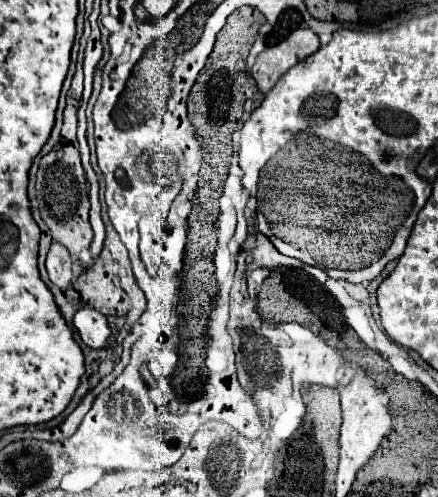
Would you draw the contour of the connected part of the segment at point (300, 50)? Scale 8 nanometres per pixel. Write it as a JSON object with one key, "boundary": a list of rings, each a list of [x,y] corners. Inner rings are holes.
{"boundary":[[[297,29],[273,45],[267,47],[263,53],[257,55],[257,61],[251,69],[253,79],[257,81],[257,87],[261,93],[267,93],[277,79],[289,71],[297,61],[313,55],[319,49],[319,37],[311,29]]]}

